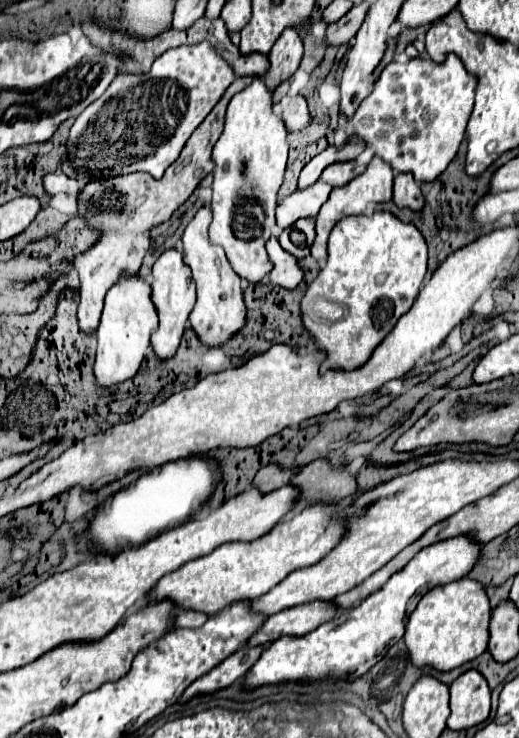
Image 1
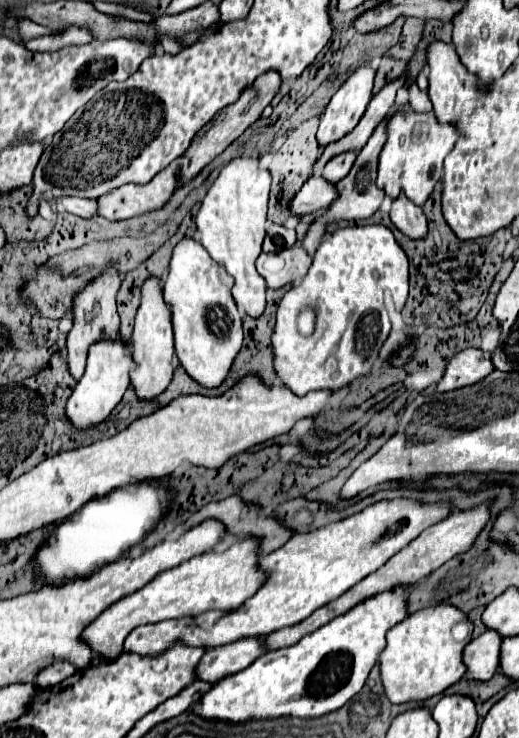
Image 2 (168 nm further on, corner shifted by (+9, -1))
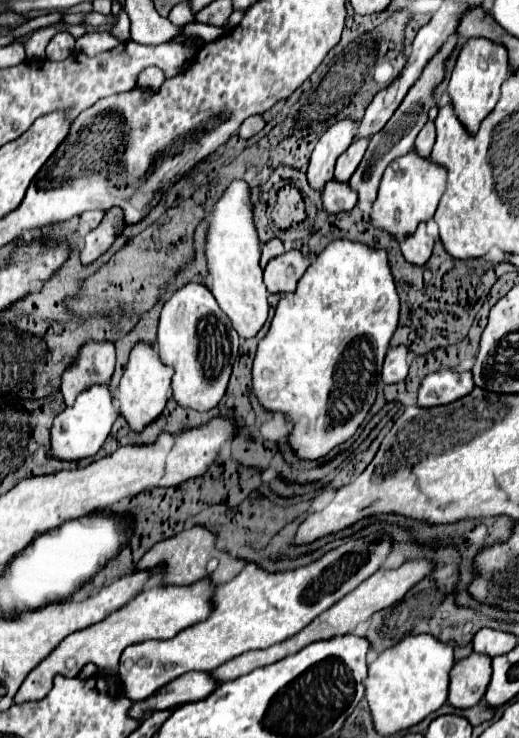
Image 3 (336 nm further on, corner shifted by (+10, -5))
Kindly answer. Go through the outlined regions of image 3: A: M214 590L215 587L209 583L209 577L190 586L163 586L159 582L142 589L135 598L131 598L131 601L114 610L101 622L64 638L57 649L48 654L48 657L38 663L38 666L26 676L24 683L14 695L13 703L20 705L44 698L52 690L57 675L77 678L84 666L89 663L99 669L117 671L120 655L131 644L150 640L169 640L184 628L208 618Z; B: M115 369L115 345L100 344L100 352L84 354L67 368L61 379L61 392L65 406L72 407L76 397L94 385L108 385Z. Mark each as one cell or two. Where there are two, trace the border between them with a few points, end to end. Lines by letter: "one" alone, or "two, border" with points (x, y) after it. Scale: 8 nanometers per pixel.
A: one
B: one

